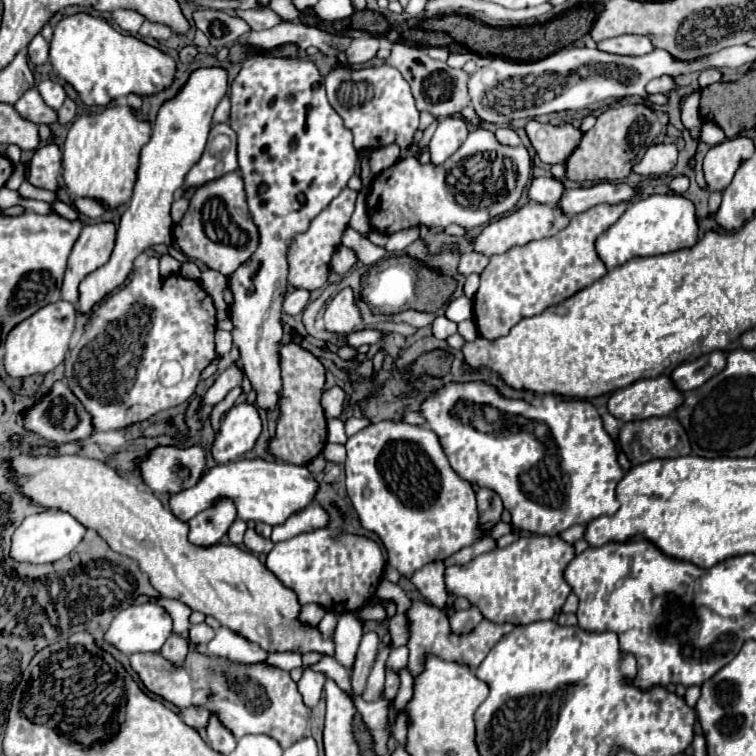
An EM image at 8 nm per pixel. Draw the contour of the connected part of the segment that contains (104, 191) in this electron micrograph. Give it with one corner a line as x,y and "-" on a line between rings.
107,107
99,115
79,117
63,145
63,183
69,195
91,197
109,211
119,209
131,199
137,179
137,157
149,141
151,125
133,115
129,107

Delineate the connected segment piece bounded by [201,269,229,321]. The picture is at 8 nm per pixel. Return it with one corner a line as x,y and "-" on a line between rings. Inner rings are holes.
203,269
203,275
201,275
201,287
209,293
209,297
213,299
213,305
217,309
217,319
223,321
229,317
229,309
221,297
221,289
225,289
227,285
227,277
213,271
213,269

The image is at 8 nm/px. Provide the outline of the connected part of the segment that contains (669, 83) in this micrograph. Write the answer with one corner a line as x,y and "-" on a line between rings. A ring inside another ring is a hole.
659,77
659,79
653,79
645,85
645,93
653,95
653,93
667,93
667,91
673,91
677,89
673,77

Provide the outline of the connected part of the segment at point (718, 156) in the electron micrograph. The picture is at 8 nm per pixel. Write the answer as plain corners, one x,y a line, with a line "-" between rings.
749,137
727,139
711,147
703,161
703,173
705,173
707,187
711,191
723,191
731,183
739,165
747,161
753,153
755,153
755,145

